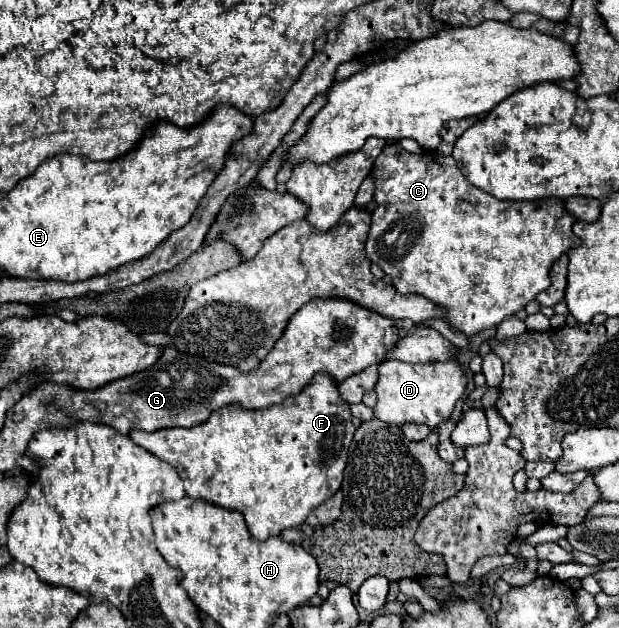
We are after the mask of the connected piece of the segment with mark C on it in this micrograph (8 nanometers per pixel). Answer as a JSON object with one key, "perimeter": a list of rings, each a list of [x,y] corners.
{"perimeter":[[[384,146],[382,154],[376,158],[372,170],[370,170],[370,178],[374,178],[374,212],[372,212],[372,228],[370,228],[370,236],[366,240],[366,254],[370,258],[370,262],[378,264],[386,276],[392,278],[392,284],[396,286],[396,290],[400,294],[420,294],[428,300],[432,300],[434,304],[442,306],[446,310],[444,320],[458,332],[462,332],[464,336],[476,336],[482,330],[494,328],[498,326],[504,318],[514,316],[518,310],[522,310],[528,302],[532,302],[540,292],[544,292],[550,286],[550,276],[548,270],[552,266],[552,262],[556,262],[564,252],[568,252],[574,244],[578,244],[580,240],[574,238],[572,234],[572,224],[574,218],[572,214],[566,212],[564,208],[564,200],[560,198],[548,198],[546,200],[534,200],[534,202],[516,202],[516,200],[496,200],[494,196],[482,192],[480,188],[472,186],[466,176],[462,174],[462,170],[458,168],[456,160],[452,156],[440,156],[434,150],[428,150],[424,154],[410,154],[406,152],[402,146]]]}

